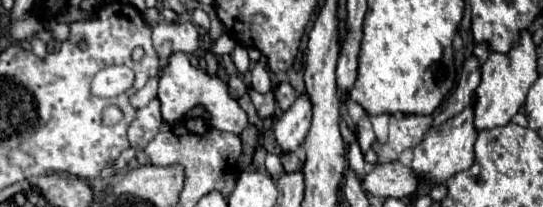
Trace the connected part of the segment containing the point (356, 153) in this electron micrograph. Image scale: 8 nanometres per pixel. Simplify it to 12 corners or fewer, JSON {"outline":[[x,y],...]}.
{"outline":[[357,141],[349,147],[347,159],[351,171],[361,181],[365,161]]}

